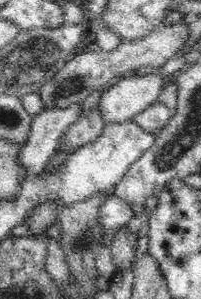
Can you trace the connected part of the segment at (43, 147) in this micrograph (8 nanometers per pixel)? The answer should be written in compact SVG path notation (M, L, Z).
M83 103L67 108L43 109L33 115L30 133L25 144L19 148L19 161L30 174L40 174L56 154L55 146L65 130L79 120Z

